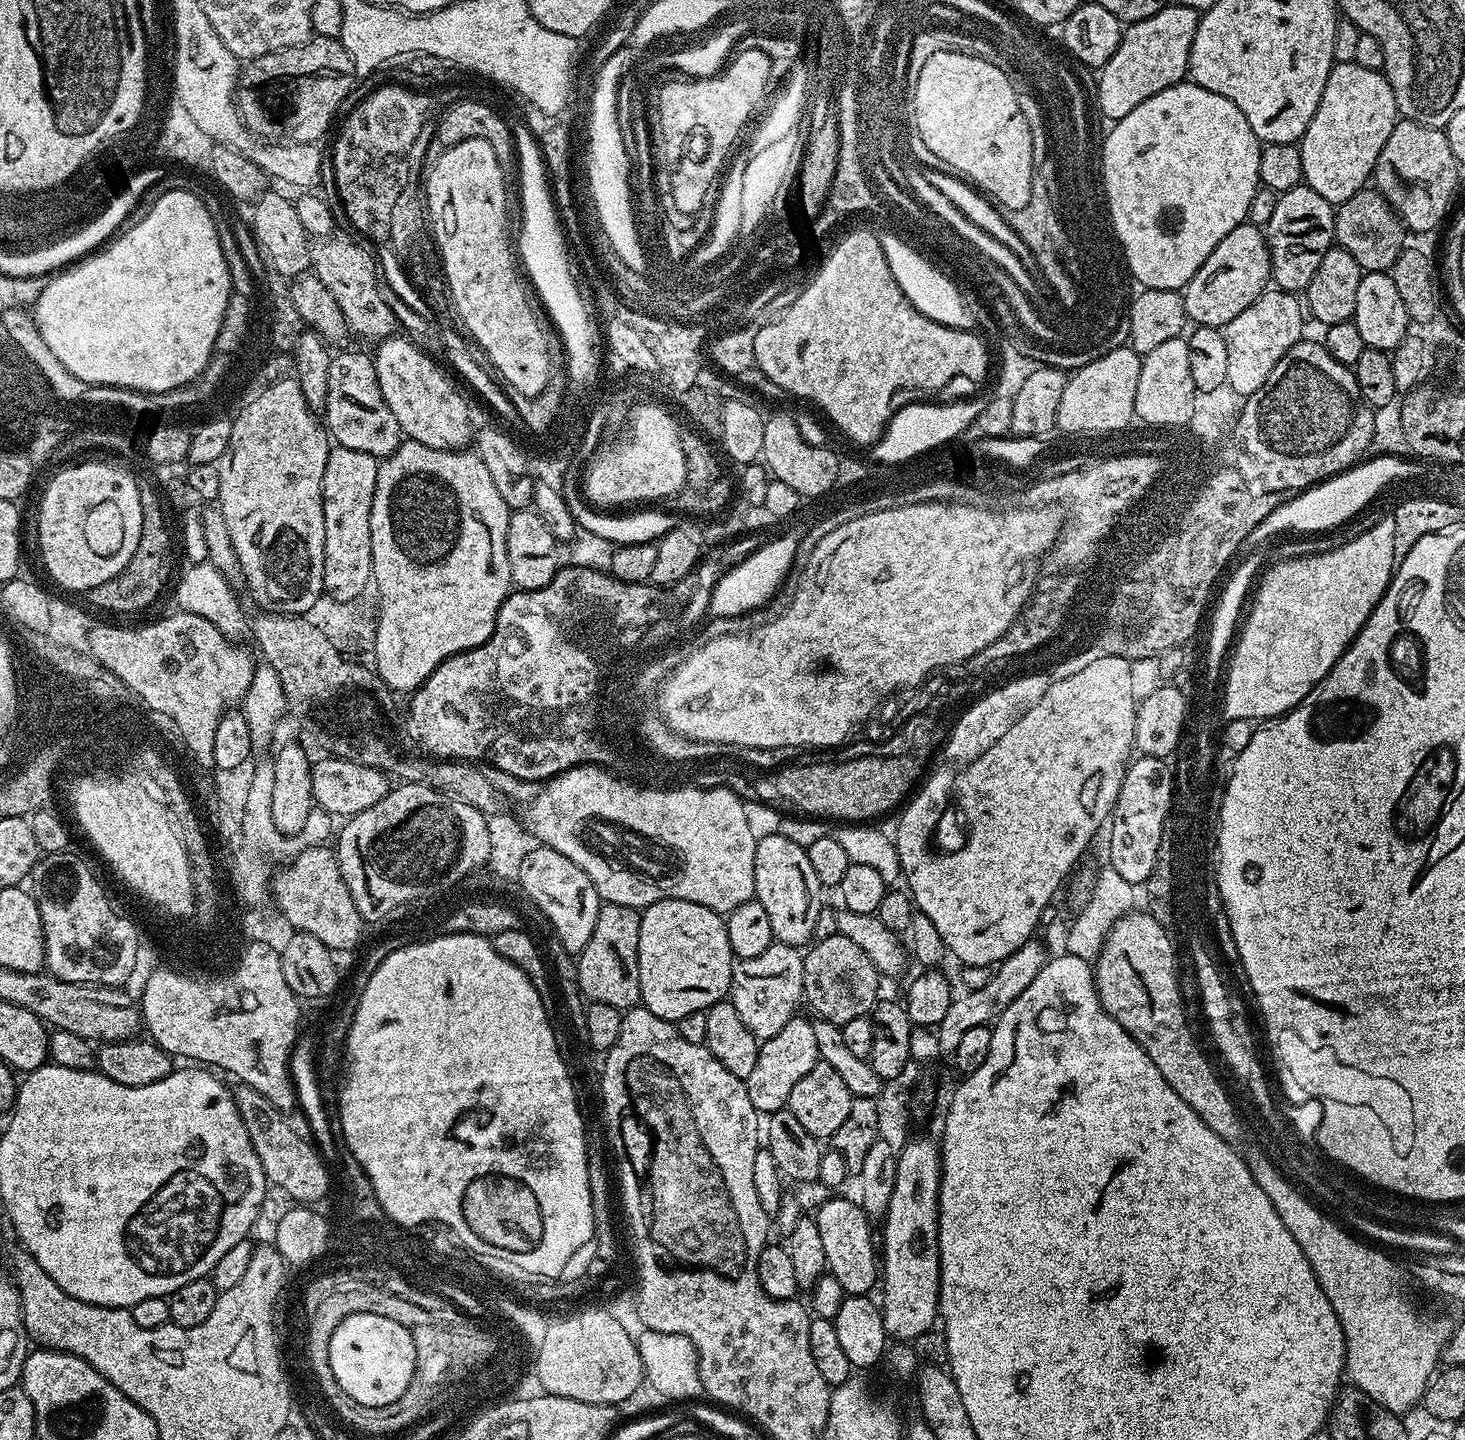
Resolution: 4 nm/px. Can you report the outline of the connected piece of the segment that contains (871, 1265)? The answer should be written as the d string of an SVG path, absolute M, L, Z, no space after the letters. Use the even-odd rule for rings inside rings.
M855 1199L828 1200L821 1208L814 1212L814 1219L818 1226L818 1234L822 1234L822 1247L826 1249L827 1271L838 1278L838 1286L842 1286L845 1296L866 1296L878 1284L878 1248L872 1245L872 1228L868 1215L860 1209Z

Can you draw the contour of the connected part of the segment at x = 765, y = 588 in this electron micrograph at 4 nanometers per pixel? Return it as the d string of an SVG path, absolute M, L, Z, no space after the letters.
M798 527L780 538L769 539L758 551L748 555L739 565L728 570L713 588L708 606L709 615L734 618L764 605L787 576L795 556L798 556L801 535L801 529Z

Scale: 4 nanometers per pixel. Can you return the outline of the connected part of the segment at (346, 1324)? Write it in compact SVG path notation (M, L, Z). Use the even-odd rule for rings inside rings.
M350 1314L334 1330L330 1368L340 1392L361 1409L389 1405L405 1393L415 1370L415 1344L406 1326L377 1314Z

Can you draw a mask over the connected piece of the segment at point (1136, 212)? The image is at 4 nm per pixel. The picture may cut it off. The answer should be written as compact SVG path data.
M1191 82L1175 84L1154 94L1154 98L1146 98L1146 102L1142 102L1142 106L1134 106L1134 110L1130 110L1130 114L1126 114L1126 118L1115 121L1109 128L1112 129L1109 130L1104 145L1100 144L1098 148L1098 176L1102 181L1106 216L1112 219L1110 228L1114 233L1115 243L1122 253L1122 259L1129 271L1132 272L1132 279L1137 285L1144 288L1170 290L1171 292L1183 289L1184 285L1190 282L1190 278L1194 278L1194 274L1198 274L1202 262L1206 262L1206 258L1210 258L1214 246L1218 246L1218 242L1222 242L1222 238L1226 238L1226 234L1230 234L1230 230L1234 230L1247 221L1250 202L1254 198L1256 189L1261 187L1258 158L1262 141L1256 137L1254 130L1250 130L1250 122L1246 122L1246 114L1242 114L1242 110L1238 110L1238 106L1234 106L1234 102L1230 102L1230 98L1222 98L1222 94L1214 94L1214 90L1206 90Z

